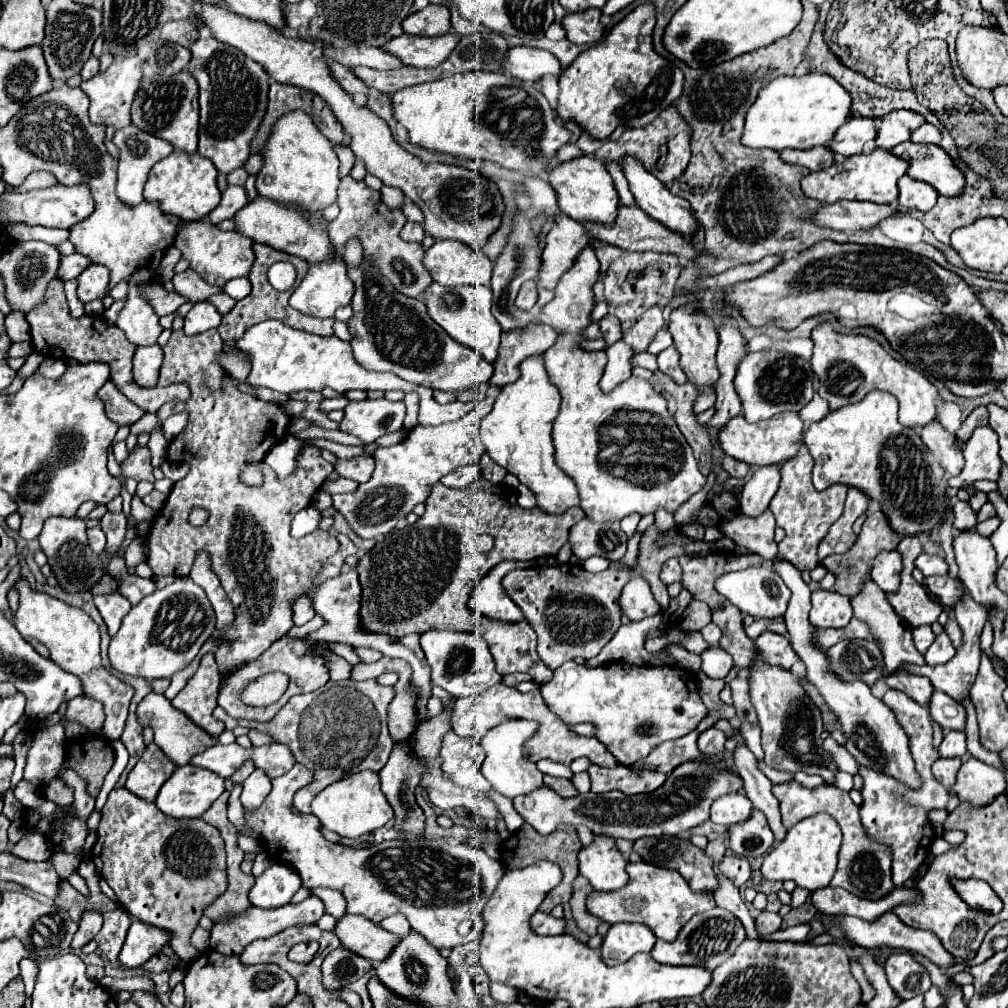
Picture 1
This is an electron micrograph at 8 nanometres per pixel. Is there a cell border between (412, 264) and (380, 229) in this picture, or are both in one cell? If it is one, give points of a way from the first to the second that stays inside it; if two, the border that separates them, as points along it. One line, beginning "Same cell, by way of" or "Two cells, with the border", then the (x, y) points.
Same cell, by way of (398, 245)

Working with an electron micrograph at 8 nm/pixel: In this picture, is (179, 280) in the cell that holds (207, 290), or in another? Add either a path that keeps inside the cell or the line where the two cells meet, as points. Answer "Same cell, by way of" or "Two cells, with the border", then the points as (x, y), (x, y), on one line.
Same cell, by way of (189, 288)

